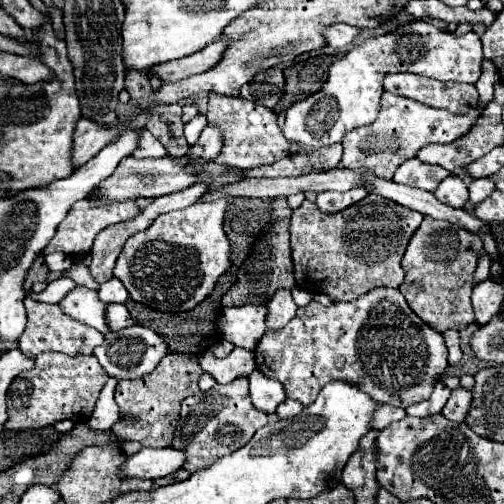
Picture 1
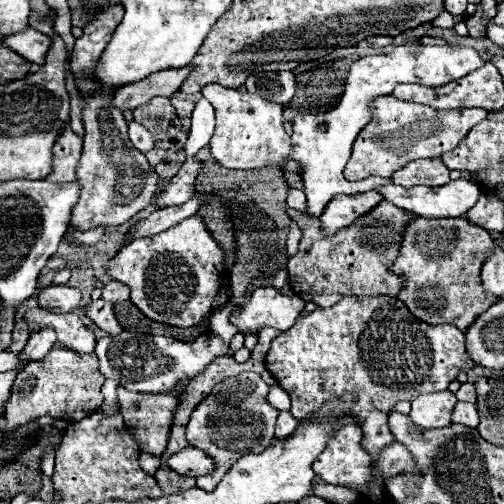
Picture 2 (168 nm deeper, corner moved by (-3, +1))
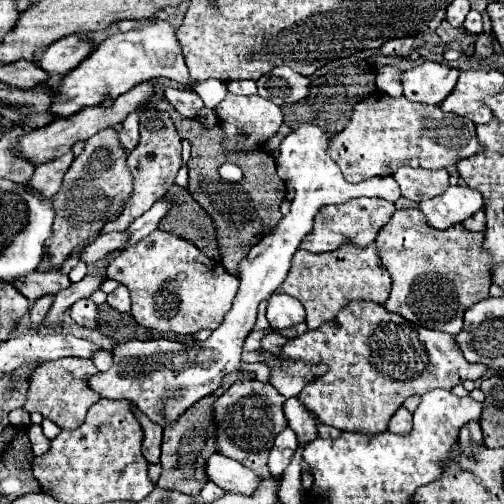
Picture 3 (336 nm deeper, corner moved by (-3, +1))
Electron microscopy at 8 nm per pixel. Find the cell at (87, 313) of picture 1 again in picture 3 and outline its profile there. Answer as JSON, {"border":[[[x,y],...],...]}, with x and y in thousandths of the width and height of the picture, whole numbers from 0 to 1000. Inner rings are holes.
{"border":[[[63,540],[60,548],[52,548],[52,556],[28,556],[28,571],[48,583],[56,595],[75,595],[83,587],[111,587],[119,575],[131,575],[143,560],[135,556],[135,548],[119,544],[119,540]]]}

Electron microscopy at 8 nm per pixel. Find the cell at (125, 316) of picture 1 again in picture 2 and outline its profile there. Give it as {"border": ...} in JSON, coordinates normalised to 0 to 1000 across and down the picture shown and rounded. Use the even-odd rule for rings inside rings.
{"border":[[[190,595],[190,599],[179,599],[171,611],[167,611],[167,619],[171,619],[171,627],[198,651],[198,655],[206,655],[206,659],[214,659],[214,663],[234,663],[234,659],[242,659],[242,647],[234,643],[234,635],[230,635],[230,627],[226,627],[226,607],[218,603],[218,599],[210,599],[210,595]]]}

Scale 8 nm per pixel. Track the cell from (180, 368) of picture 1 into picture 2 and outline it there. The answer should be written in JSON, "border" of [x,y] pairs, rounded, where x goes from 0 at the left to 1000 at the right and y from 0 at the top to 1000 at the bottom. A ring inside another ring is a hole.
{"border":[[[234,766],[234,798],[238,798],[238,821],[246,829],[250,849],[266,861],[266,869],[278,877],[282,897],[317,905],[329,889],[333,865],[337,865],[337,845],[341,845],[341,825],[345,810],[353,806],[353,790],[361,778],[329,778],[329,782],[274,782],[258,778],[242,766]]]}

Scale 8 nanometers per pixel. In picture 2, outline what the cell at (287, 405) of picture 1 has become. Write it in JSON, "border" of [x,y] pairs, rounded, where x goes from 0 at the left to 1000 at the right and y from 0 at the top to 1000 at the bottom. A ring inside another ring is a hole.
{"border":[[[556,817],[552,837],[548,837],[548,873],[571,873],[591,845],[591,833],[575,817]]]}

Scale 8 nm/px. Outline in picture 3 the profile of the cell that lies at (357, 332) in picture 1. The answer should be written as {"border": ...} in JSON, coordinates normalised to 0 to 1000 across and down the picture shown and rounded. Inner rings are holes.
{"border":[[[730,595],[690,599],[663,635],[643,639],[627,655],[611,655],[587,671],[575,671],[556,690],[556,706],[560,714],[603,718],[611,726],[647,722],[651,726],[647,742],[615,754],[587,790],[603,802],[611,817],[627,825],[631,841],[655,841],[675,853],[706,853],[730,865],[766,857],[778,821],[798,806],[806,790],[821,782],[837,786],[861,770],[893,774],[905,762],[917,762],[921,754],[948,754],[968,738],[968,730],[956,722],[925,718],[897,663],[841,655],[837,647],[810,639],[786,619],[770,619],[758,603]]]}

